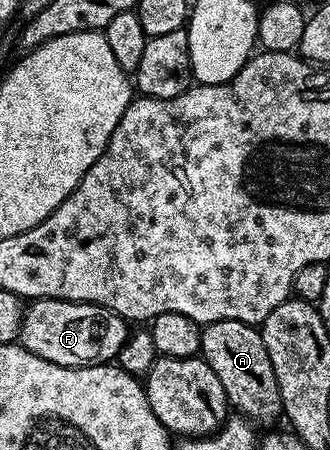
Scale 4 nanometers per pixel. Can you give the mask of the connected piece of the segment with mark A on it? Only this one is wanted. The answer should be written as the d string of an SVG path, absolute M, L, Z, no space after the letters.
M218 320L209 322L200 331L199 357L204 359L210 368L214 368L214 376L218 376L222 388L228 397L228 405L237 415L243 416L253 423L272 422L281 417L280 393L278 380L274 377L274 364L270 364L270 356L266 353L266 344L262 340L259 329L253 323L242 320Z

